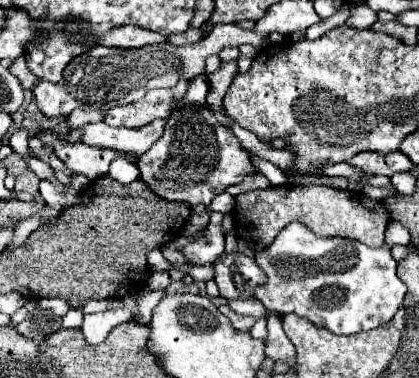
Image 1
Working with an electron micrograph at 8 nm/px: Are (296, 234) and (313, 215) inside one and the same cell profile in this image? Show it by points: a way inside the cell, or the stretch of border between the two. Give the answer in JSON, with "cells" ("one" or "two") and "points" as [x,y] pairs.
{"cells":"two","points":[[270,243],[274,241],[278,233],[286,225],[294,221],[299,221],[301,224],[306,225],[308,229],[311,229],[318,235],[331,237]]}

